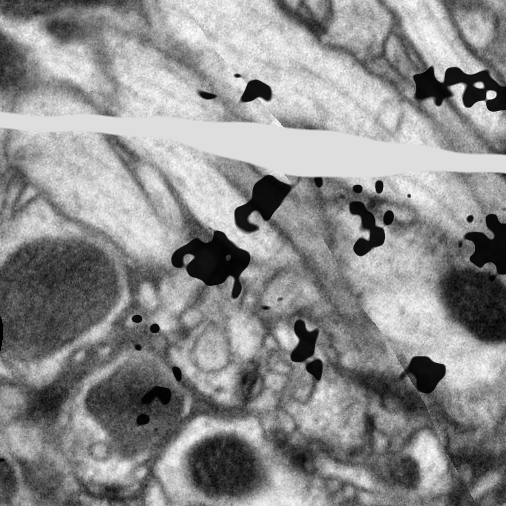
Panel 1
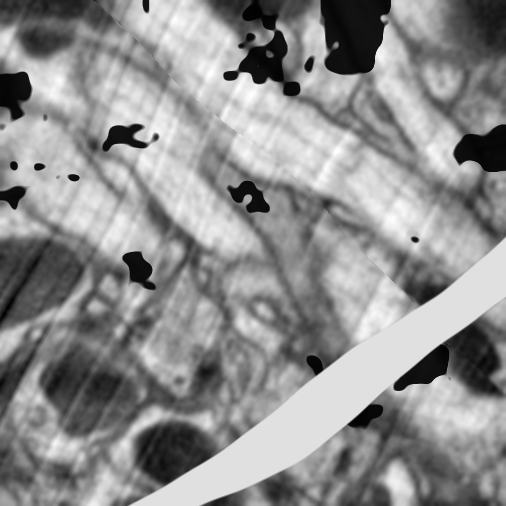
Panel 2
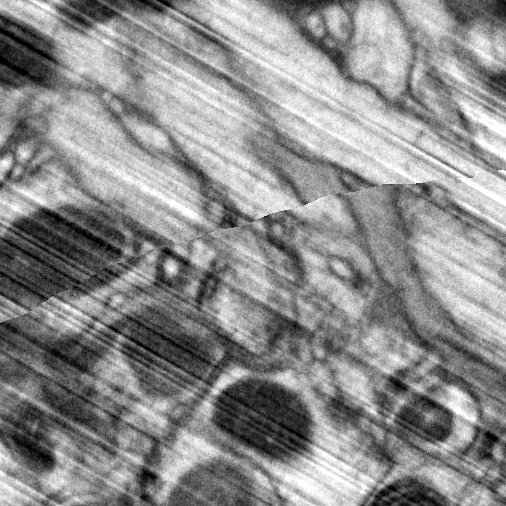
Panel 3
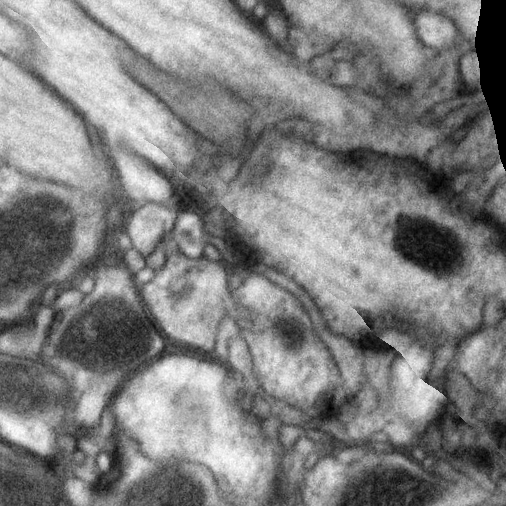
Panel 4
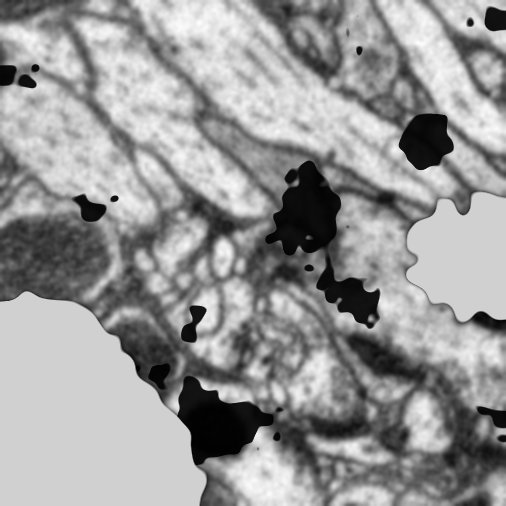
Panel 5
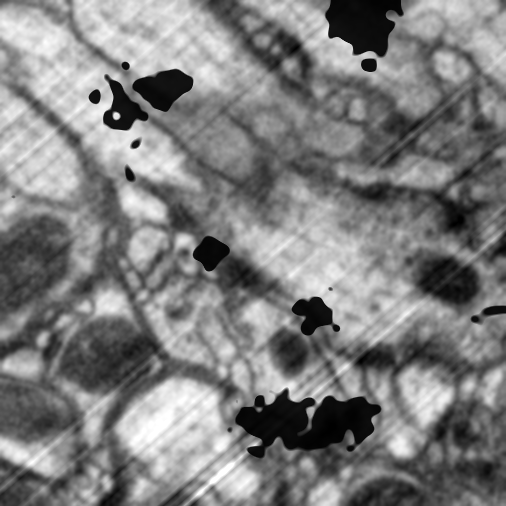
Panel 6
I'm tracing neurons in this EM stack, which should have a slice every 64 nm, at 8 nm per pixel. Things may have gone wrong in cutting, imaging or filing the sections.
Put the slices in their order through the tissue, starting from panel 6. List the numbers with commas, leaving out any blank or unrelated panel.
6, 4, 5, 1, 2, 3

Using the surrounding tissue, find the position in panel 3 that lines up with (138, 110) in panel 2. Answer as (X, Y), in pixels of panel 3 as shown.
(177, 82)

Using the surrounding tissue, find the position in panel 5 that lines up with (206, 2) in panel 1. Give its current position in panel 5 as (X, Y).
(214, 24)

